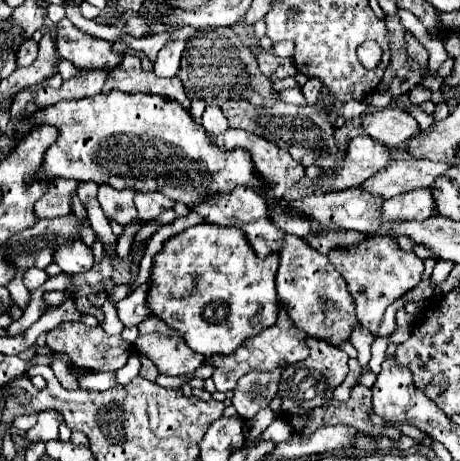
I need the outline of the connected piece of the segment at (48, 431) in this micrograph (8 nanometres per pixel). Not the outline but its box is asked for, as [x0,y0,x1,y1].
[24,410,64,442]

